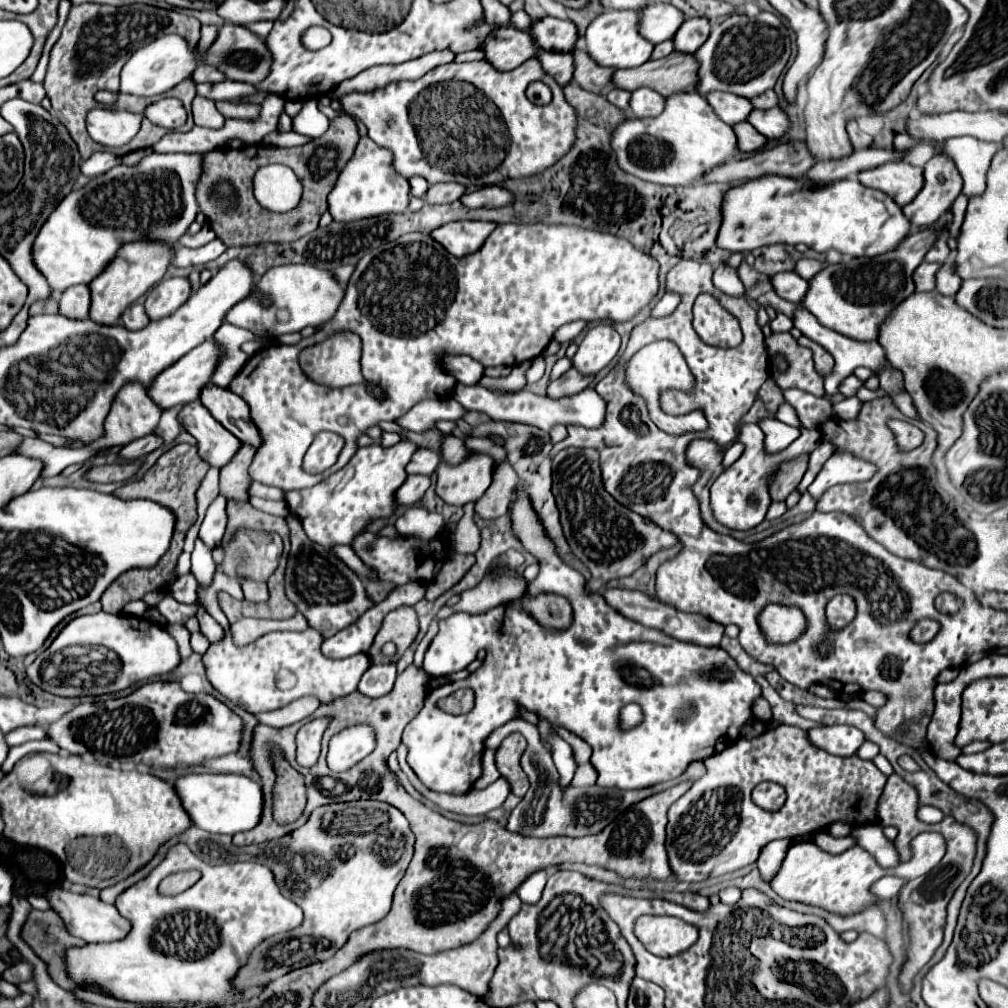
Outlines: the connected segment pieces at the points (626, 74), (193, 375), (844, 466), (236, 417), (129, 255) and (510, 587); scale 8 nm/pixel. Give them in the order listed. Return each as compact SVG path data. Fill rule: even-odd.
M672 52L660 60L648 60L638 68L630 68L630 70L616 70L612 76L612 84L620 90L628 90L634 92L636 88L652 88L662 96L670 96L676 92L686 92L686 90L694 90L694 70L698 70L692 54L682 54L682 52Z
M206 340L206 344L196 346L194 350L190 350L186 356L182 356L178 362L174 362L170 368L162 370L152 384L148 386L146 394L150 396L150 400L160 408L160 410L168 410L172 406L182 406L186 402L198 400L198 390L212 380L212 372L216 368L216 362L220 358L220 348L214 344L214 340Z
M836 452L828 458L828 462L818 472L816 480L808 486L808 492L814 500L818 500L830 486L844 484L844 482L862 482L872 478L876 468L852 454Z
M210 382L200 390L200 402L240 442L246 442L254 448L260 446L262 438L258 430L254 430L254 424L250 422L250 408L246 408L246 402L240 396Z
M136 240L122 244L116 256L110 260L110 264L104 268L104 272L90 282L90 292L92 292L90 318L102 324L118 324L122 312L146 290L150 290L158 280L162 280L172 260L172 254L174 248L170 244L156 240Z
M490 574L472 590L462 592L462 598L456 606L444 606L438 612L438 620L444 620L452 616L454 612L466 612L466 614L484 614L486 610L492 610L498 604L508 604L514 596L524 594L526 590L524 578L502 578L492 580Z

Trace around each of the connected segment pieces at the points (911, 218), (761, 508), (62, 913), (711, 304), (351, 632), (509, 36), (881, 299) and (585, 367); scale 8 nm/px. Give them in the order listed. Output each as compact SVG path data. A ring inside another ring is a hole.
M934 156L924 166L924 186L918 196L902 208L908 222L916 228L934 224L934 218L948 210L962 190L962 176L948 156Z
M746 424L740 430L740 442L746 446L744 454L734 462L734 466L726 468L710 486L710 508L714 518L732 530L750 530L758 526L766 510L770 506L770 494L766 494L766 478L774 472L774 466L780 466L786 462L786 458L796 458L802 452L812 452L820 444L820 434L818 430L802 430L800 438L794 440L788 448L770 454L764 450L764 432L760 430L758 424Z
M52 888L44 894L44 898L50 902L50 908L64 920L70 934L86 940L86 942L114 942L126 938L130 932L130 922L122 918L122 914L116 910L116 906L102 902L100 898L88 896L88 894L74 894L62 888Z
M700 294L694 302L694 330L706 342L720 348L734 348L742 342L736 318L722 308L712 294Z
M380 602L378 606L372 606L370 610L366 610L364 616L358 618L358 622L350 624L348 628L334 634L332 638L326 638L322 642L322 652L328 658L346 658L360 652L368 652L376 632L380 630L384 616L386 616L384 602Z
M502 26L484 38L480 50L484 52L486 62L504 72L514 70L526 62L526 58L532 58L536 54L536 44L528 32L514 26Z
M918 230L908 236L896 250L874 258L848 258L840 264L828 264L808 280L808 292L800 306L816 316L816 320L854 340L878 340L878 328L884 318L914 292L912 272L924 260L926 250L934 244L934 232Z
M598 324L590 328L572 358L574 368L582 374L598 374L618 354L620 334L610 324Z

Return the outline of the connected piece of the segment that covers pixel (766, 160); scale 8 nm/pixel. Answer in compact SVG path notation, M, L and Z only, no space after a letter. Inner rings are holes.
M782 142L772 148L762 148L760 152L744 158L718 164L718 168L708 170L702 176L702 182L736 182L736 180L750 180L764 174L780 174L800 178L804 176L814 164L816 158L810 154L804 142L792 142L796 146L796 156L790 156L790 144Z

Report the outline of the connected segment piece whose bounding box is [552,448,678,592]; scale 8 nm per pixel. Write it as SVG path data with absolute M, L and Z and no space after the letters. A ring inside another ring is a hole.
M564 448L554 460L554 486L552 492L556 496L560 508L560 522L568 544L588 570L592 572L592 580L586 586L594 590L602 590L604 584L612 578L630 576L650 554L670 548L678 542L676 536L670 536L666 530L656 526L654 522L638 516L626 506L618 504L602 484L600 456L594 448Z

